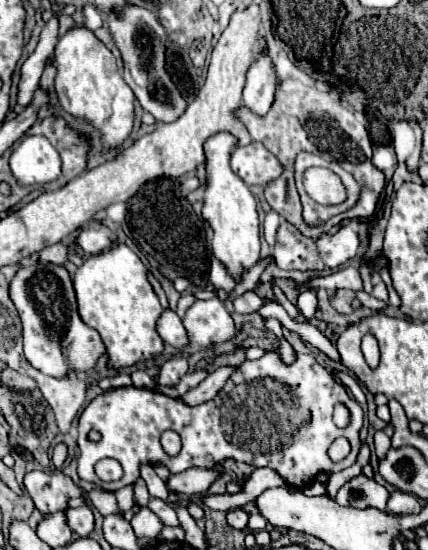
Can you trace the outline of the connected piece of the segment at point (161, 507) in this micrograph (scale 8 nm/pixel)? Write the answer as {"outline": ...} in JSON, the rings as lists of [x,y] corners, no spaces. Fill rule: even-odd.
{"outline":[[[150,498],[148,508],[162,520],[162,524],[170,524],[170,526],[176,526],[178,524],[178,516],[176,516],[174,508],[170,508],[168,502],[164,502],[160,498]]]}

